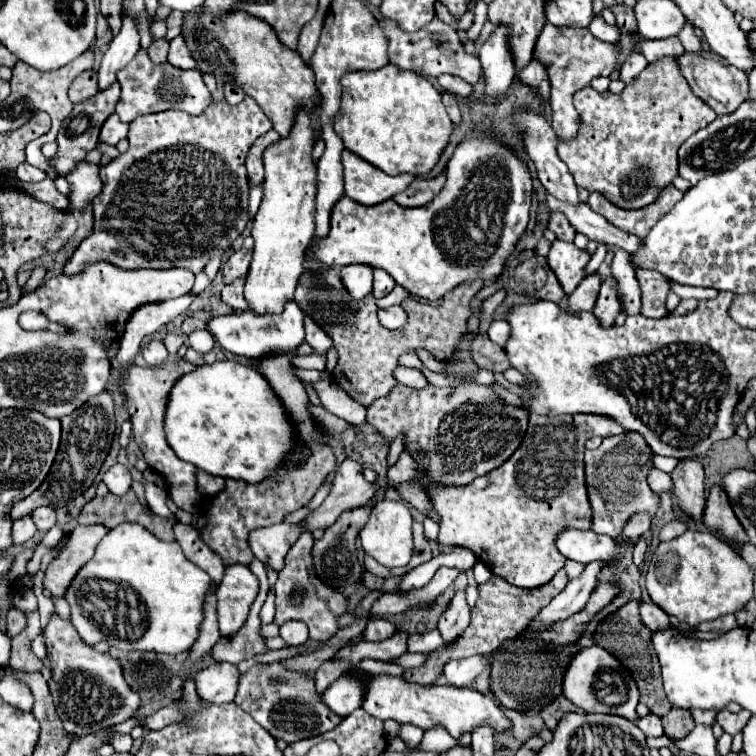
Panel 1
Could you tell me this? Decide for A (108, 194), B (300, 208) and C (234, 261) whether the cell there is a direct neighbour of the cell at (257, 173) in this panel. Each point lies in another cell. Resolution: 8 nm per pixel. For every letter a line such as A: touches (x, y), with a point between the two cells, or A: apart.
A: touches (247, 154)
B: touches (262, 158)
C: apart

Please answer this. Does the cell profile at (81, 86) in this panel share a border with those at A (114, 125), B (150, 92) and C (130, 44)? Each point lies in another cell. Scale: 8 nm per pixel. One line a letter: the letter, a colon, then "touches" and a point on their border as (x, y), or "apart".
A: apart
B: apart
C: touches (96, 81)

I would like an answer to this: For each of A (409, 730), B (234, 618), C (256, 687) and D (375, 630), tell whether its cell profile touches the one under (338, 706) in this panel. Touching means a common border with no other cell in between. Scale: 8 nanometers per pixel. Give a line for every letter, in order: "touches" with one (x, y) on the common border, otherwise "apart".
A: apart
B: apart
C: touches (328, 707)
D: apart

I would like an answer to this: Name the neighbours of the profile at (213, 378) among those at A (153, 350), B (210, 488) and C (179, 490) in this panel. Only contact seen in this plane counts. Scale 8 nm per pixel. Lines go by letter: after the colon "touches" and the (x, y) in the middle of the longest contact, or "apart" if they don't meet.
A: apart
B: touches (211, 473)
C: touches (163, 422)

